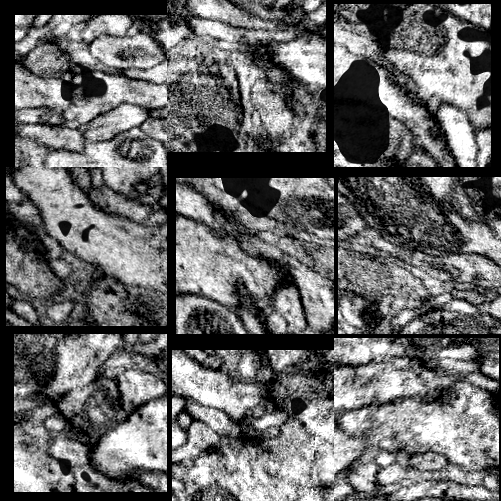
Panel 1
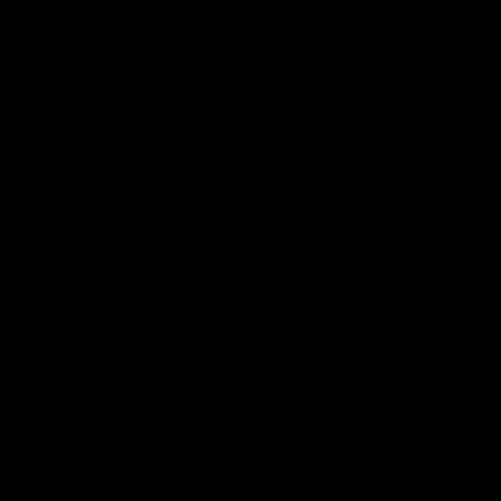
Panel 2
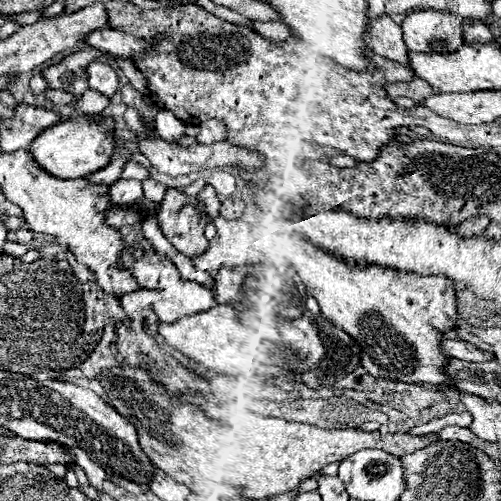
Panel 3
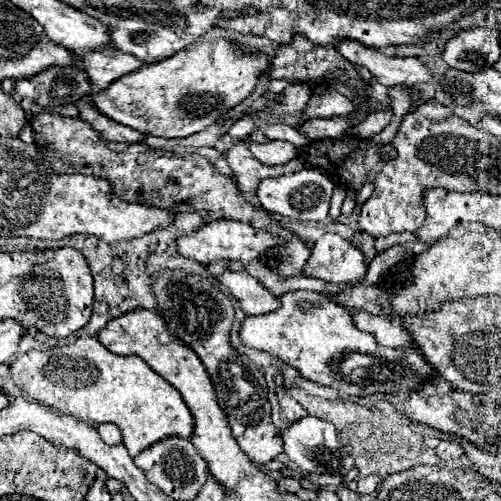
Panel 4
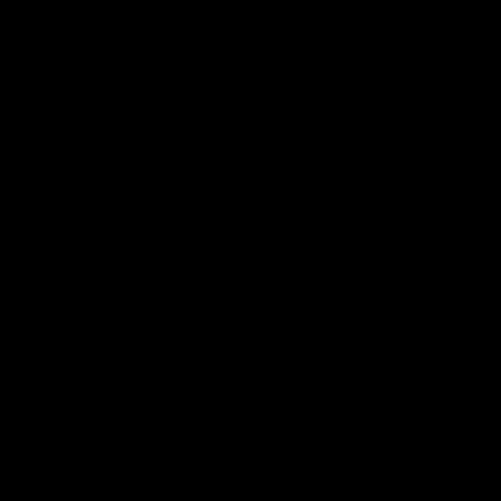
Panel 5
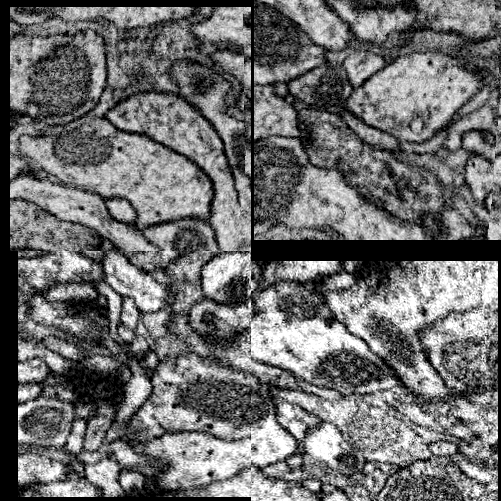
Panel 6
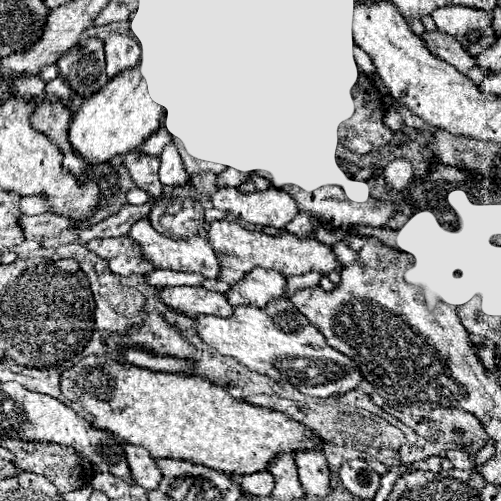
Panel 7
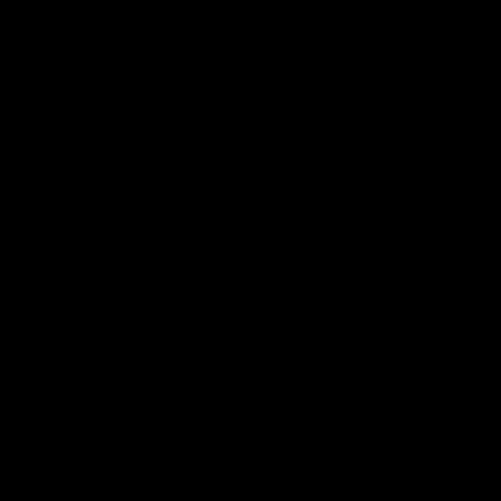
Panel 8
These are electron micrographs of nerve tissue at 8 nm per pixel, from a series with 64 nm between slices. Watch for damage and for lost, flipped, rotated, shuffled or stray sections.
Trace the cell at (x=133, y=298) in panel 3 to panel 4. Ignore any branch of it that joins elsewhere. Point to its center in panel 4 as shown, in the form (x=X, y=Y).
(x=251, y=294)

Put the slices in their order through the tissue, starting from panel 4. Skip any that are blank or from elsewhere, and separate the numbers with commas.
4, 6, 1, 7, 3

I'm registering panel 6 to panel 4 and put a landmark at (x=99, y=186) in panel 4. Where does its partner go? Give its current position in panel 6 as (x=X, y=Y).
(x=354, y=180)

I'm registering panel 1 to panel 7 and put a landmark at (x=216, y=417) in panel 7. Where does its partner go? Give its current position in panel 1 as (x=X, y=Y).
(x=225, y=257)

